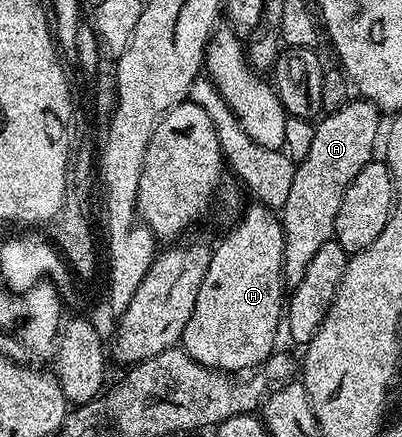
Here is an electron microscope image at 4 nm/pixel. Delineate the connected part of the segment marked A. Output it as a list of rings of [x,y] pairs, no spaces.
[[[349,100],[342,108],[338,108],[338,112],[333,114],[324,114],[323,117],[315,123],[316,131],[314,132],[314,141],[310,144],[310,152],[306,152],[306,156],[297,165],[294,172],[294,180],[290,189],[290,196],[286,199],[286,204],[282,209],[282,221],[284,224],[284,280],[289,287],[295,288],[302,280],[304,273],[310,268],[310,262],[314,260],[314,256],[318,253],[318,248],[322,248],[322,244],[333,241],[336,233],[336,217],[338,216],[338,204],[342,204],[342,196],[344,190],[350,188],[350,180],[354,180],[354,176],[358,176],[358,172],[362,172],[362,168],[366,168],[366,164],[373,161],[376,150],[376,137],[381,137],[382,126],[380,130],[381,111],[377,110],[376,105],[367,100]]]

